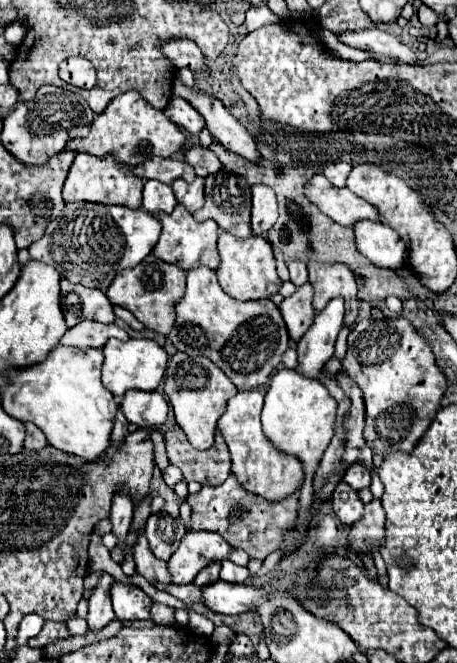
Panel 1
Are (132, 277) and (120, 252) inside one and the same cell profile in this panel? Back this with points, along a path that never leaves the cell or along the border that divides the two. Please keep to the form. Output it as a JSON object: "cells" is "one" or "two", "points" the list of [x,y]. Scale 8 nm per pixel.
{"cells":"two","points":[[106,293],[107,288],[119,272],[136,266],[152,253]]}

